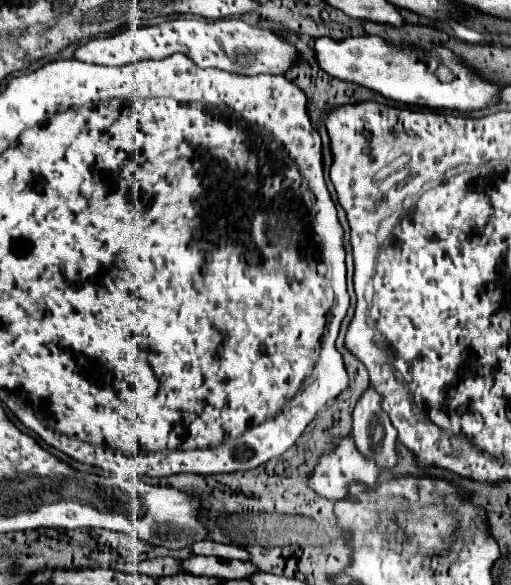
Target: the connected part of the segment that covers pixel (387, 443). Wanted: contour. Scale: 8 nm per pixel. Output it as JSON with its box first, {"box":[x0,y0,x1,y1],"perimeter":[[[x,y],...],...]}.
{"box":[352,385,396,467],"perimeter":[[[372,385],[360,395],[352,415],[352,437],[356,447],[374,457],[380,467],[392,467],[396,463],[396,429],[382,409],[380,397],[382,395]]]}

